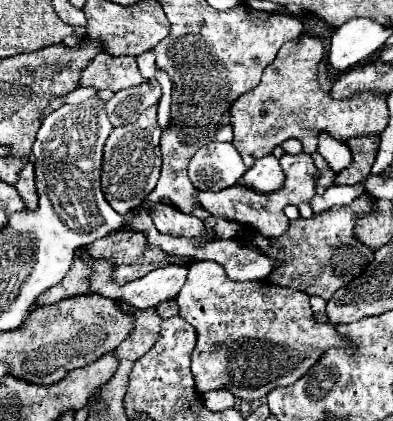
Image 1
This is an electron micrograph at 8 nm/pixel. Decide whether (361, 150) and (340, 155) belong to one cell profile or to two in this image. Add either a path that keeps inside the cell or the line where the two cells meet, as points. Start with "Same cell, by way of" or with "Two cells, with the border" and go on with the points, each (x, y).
Two cells, with the border (336, 173), (344, 171), (344, 168), (347, 168), (350, 165), (350, 162), (352, 162), (352, 151), (350, 150), (350, 148), (348, 148), (347, 143)

